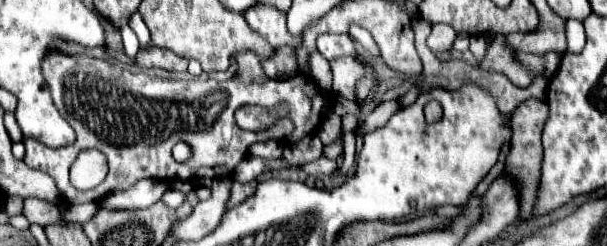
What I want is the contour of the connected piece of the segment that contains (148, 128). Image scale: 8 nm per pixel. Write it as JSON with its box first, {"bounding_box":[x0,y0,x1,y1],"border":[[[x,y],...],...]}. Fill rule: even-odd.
{"bounding_box":[25,54,329,204],"border":[[[47,54],[43,58],[43,76],[45,82],[49,84],[53,102],[57,104],[59,112],[69,120],[69,124],[77,132],[77,140],[71,146],[65,148],[47,148],[39,140],[27,138],[25,142],[25,164],[41,170],[49,176],[53,176],[61,196],[69,204],[85,204],[85,202],[95,202],[105,198],[113,190],[125,190],[129,188],[135,180],[139,178],[153,178],[153,180],[193,180],[193,178],[219,178],[219,176],[233,176],[237,164],[247,156],[253,144],[257,142],[267,142],[267,140],[277,140],[283,144],[293,144],[299,142],[301,138],[307,136],[307,122],[309,122],[309,134],[319,130],[325,108],[329,108],[329,100],[325,100],[323,92],[319,86],[307,78],[305,74],[297,74],[287,80],[267,80],[265,86],[243,86],[239,80],[227,80],[227,82],[217,82],[217,80],[203,80],[203,78],[191,78],[191,80],[175,80],[175,78],[159,78],[159,76],[147,76],[147,74],[133,74],[133,80],[119,78],[115,72],[117,68],[107,64],[105,60],[89,58],[89,56],[59,56],[59,54]],[[287,100],[289,102],[289,118],[277,122],[269,130],[263,132],[249,132],[241,130],[235,122],[235,112],[245,106],[245,104],[259,104],[259,106],[275,106],[279,102]],[[183,140],[185,144],[191,146],[193,156],[187,162],[175,162],[171,158],[171,148]],[[87,148],[97,148],[101,150],[107,160],[109,160],[109,174],[107,178],[95,186],[89,192],[73,192],[73,186],[69,182],[69,168],[75,162],[79,150]]]}

